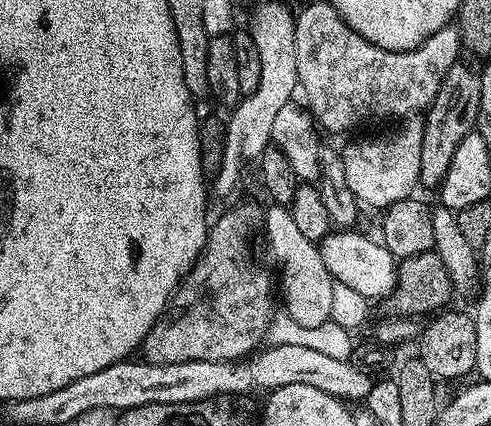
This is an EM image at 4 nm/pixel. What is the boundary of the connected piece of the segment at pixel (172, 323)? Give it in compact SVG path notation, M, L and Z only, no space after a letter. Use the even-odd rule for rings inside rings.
M231 209L214 218L207 231L207 242L186 277L179 282L171 304L145 335L141 346L145 360L154 365L190 361L238 361L253 353L267 336L271 325L271 277L255 262L247 244L255 229L255 217L247 209Z

